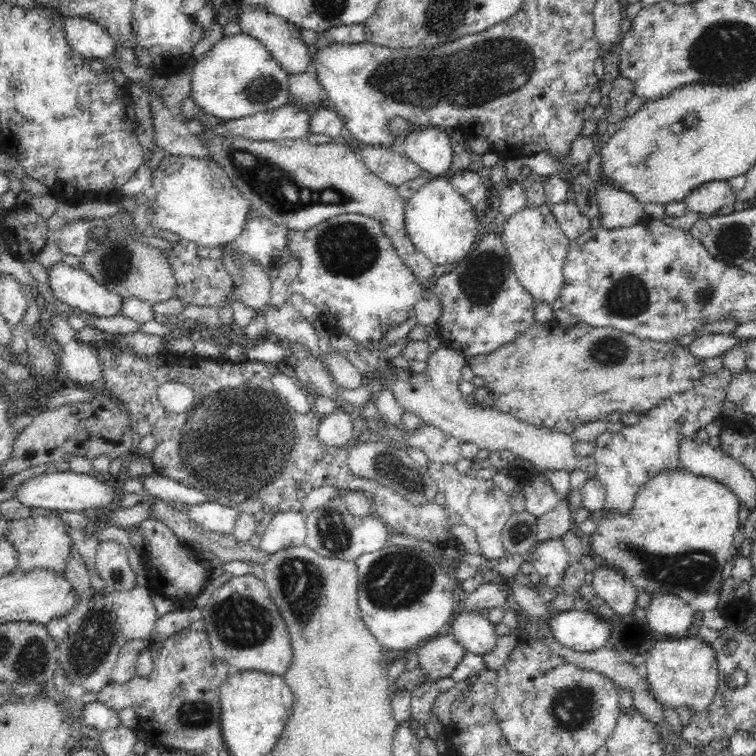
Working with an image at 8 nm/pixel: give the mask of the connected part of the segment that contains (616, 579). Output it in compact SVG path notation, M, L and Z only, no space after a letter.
M602 566L591 574L591 581L593 589L601 601L607 602L610 608L619 615L632 615L636 610L636 596L638 596L638 589L631 583L630 579L623 576L623 573L610 566Z

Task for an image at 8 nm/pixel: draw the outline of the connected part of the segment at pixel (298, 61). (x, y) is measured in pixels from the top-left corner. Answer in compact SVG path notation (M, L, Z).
M253 5L240 6L240 16L236 21L241 32L254 37L264 45L264 48L274 57L274 60L290 75L300 74L304 71L314 71L308 47L300 35L300 29L274 14L267 14L264 10L257 10Z

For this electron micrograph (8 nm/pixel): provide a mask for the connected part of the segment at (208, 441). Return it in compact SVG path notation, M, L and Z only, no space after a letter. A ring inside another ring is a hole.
M115 346L94 347L106 394L117 400L130 418L148 421L152 426L151 434L157 440L157 446L150 456L154 473L208 494L209 502L219 501L222 495L230 499L230 505L258 499L268 505L272 513L301 512L303 499L314 488L322 486L333 486L345 493L363 493L370 500L372 514L387 525L391 533L422 539L440 549L455 545L457 539L448 526L448 517L451 513L448 508L438 506L436 502L412 505L378 482L357 477L347 467L349 446L336 449L320 443L317 434L322 417L318 416L315 410L311 408L305 415L300 415L282 403L274 392L270 378L277 372L283 372L296 379L296 368L292 360L284 359L280 362L246 360L232 364L222 358L212 360L196 354L180 357L166 352L154 356L138 356ZM170 381L187 384L194 390L194 406L186 412L168 412L160 403L158 388L164 382Z

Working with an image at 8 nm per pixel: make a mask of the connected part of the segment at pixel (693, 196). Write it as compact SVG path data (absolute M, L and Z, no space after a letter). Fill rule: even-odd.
M713 180L702 184L683 198L684 204L694 214L710 216L723 206L733 205L737 192L726 180Z

